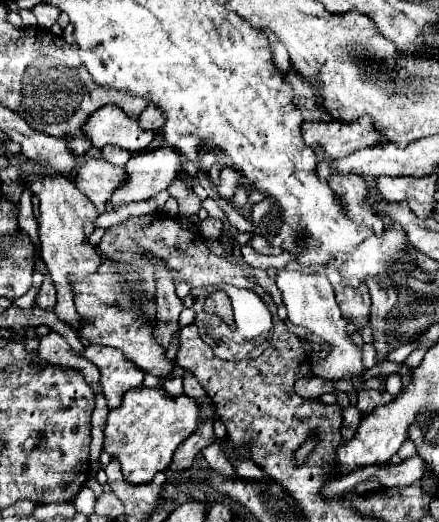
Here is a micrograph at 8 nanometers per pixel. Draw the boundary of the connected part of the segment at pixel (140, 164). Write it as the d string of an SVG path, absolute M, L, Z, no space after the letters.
M162 146L162 148L156 148L156 150L148 150L148 152L140 152L140 154L134 154L128 164L126 164L126 172L128 172L128 178L124 182L122 188L118 188L114 194L112 194L112 200L108 204L108 212L116 210L118 206L124 206L128 202L140 202L140 200L148 200L148 198L154 198L158 192L166 190L180 174L184 174L184 164L182 164L182 158L180 154L170 148L170 146Z

